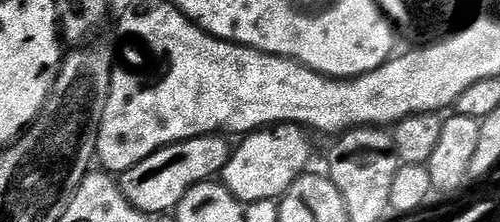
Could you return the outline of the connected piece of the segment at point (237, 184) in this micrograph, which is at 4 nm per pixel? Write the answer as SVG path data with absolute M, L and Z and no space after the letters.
M288 123L248 134L242 140L245 142L230 152L229 161L225 164L223 184L242 203L281 199L298 177L306 172L305 164L309 161L308 135L310 136L302 126Z

